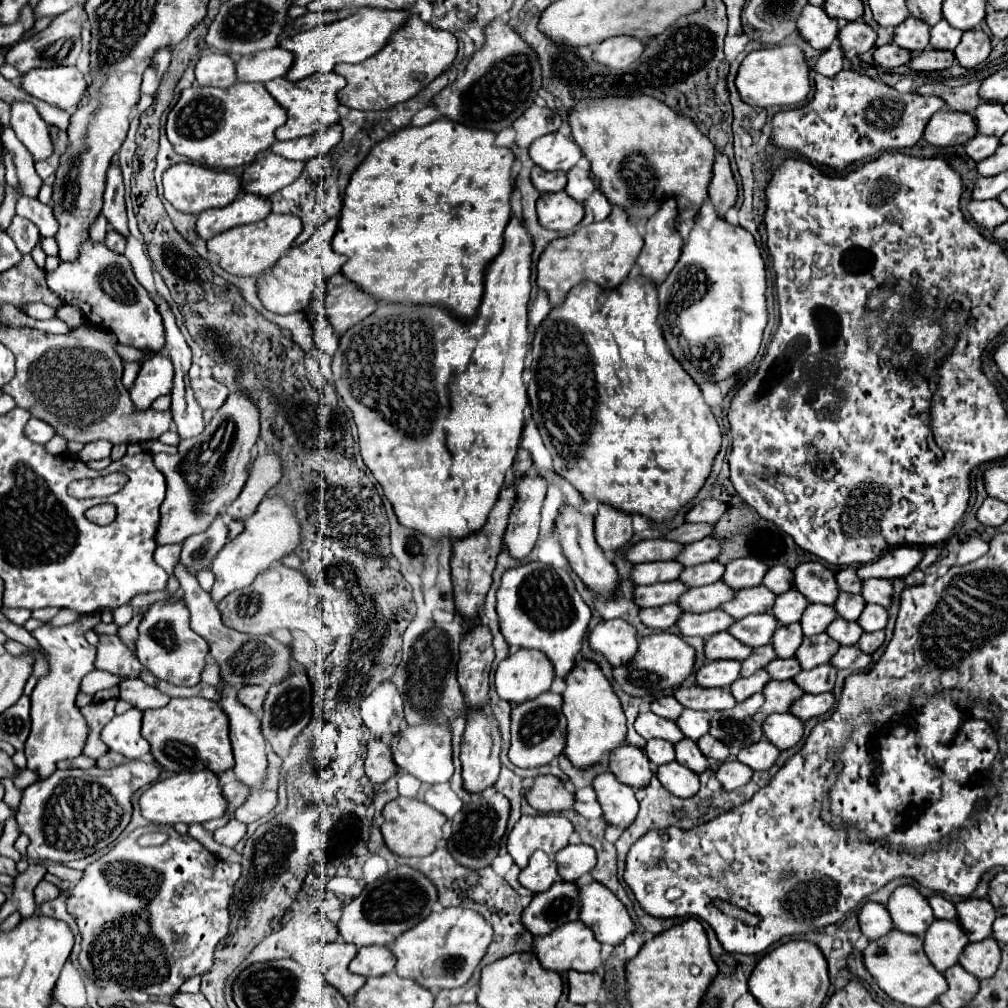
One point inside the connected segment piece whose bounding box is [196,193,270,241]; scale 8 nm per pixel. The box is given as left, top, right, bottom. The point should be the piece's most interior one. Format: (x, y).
(247, 208)

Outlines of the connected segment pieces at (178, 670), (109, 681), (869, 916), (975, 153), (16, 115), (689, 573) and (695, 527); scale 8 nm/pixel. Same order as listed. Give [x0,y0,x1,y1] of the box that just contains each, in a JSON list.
[[136,599,208,687],[80,671,122,695],[858,901,892,939],[964,135,1000,163],[12,103,54,161],[680,561,724,587],[666,523,714,545]]

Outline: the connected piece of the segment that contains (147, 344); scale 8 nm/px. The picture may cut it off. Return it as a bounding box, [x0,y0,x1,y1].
[46,241,164,351]

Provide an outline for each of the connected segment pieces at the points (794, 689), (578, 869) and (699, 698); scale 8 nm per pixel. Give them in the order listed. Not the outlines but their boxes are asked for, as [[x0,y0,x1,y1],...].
[[754,681,804,723],[556,843,596,883],[674,685,736,711]]

